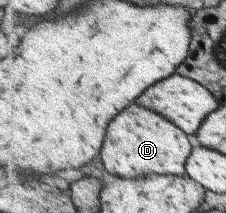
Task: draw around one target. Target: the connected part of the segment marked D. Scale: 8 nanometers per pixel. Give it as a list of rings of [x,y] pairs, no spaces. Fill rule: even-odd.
[[[134,102],[110,122],[110,133],[100,156],[104,168],[114,176],[138,178],[152,173],[186,176],[186,160],[193,146],[194,139],[173,121]]]

